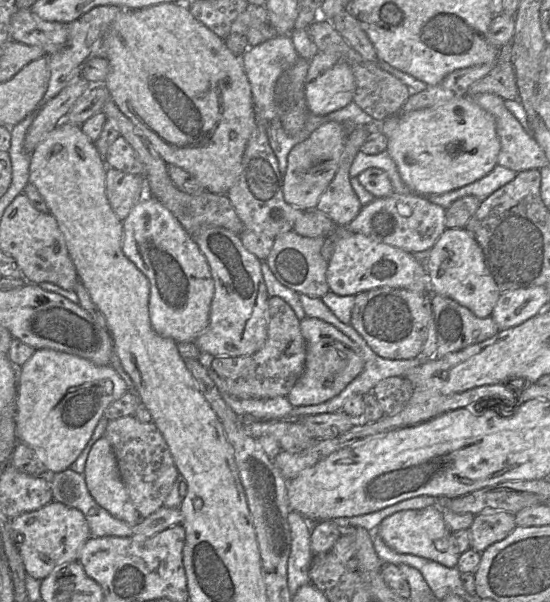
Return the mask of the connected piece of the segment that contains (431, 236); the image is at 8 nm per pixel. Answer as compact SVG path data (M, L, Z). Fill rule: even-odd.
M393 192L386 197L374 198L372 202L362 206L356 218L349 224L338 226L333 233L325 238L321 255L326 262L329 262L333 256L336 241L346 232L365 235L374 241L408 253L428 252L445 229L444 208L431 203L427 197L415 193L399 194Z

